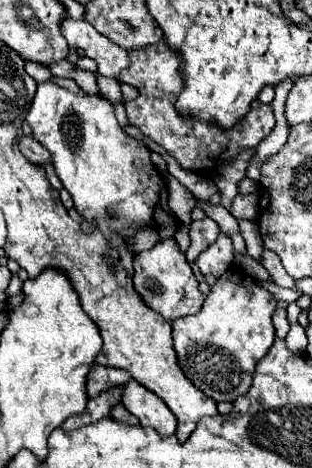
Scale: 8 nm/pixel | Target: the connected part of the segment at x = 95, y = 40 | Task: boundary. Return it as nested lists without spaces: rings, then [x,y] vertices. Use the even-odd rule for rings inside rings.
[[[66,17],[60,23],[60,31],[66,37],[68,47],[72,51],[84,53],[86,57],[92,57],[98,63],[100,73],[106,77],[118,75],[130,63],[126,49],[114,45],[110,39],[106,39],[94,27],[90,27],[90,23],[84,19],[74,21]]]

